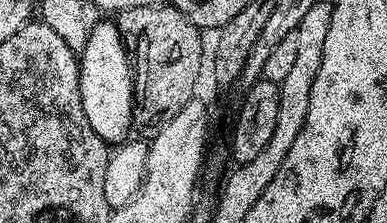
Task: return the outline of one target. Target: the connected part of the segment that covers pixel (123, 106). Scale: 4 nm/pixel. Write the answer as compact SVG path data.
M101 19L90 31L90 39L86 39L86 47L78 55L80 63L80 94L82 95L82 111L86 111L86 119L90 127L98 131L103 141L109 146L115 147L127 140L133 132L132 127L132 103L134 100L134 65L130 60L130 54L124 48L124 40L118 31L115 20Z

